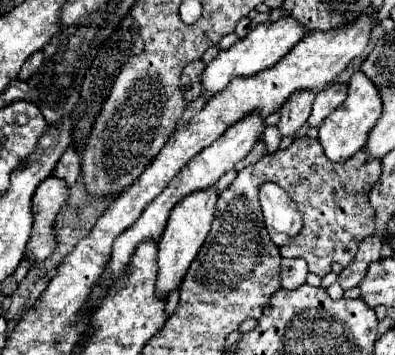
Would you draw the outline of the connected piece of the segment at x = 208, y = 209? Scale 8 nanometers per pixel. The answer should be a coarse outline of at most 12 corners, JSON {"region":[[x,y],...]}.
{"region":[[216,186],[172,208],[158,242],[158,294],[168,296],[210,232]]}

